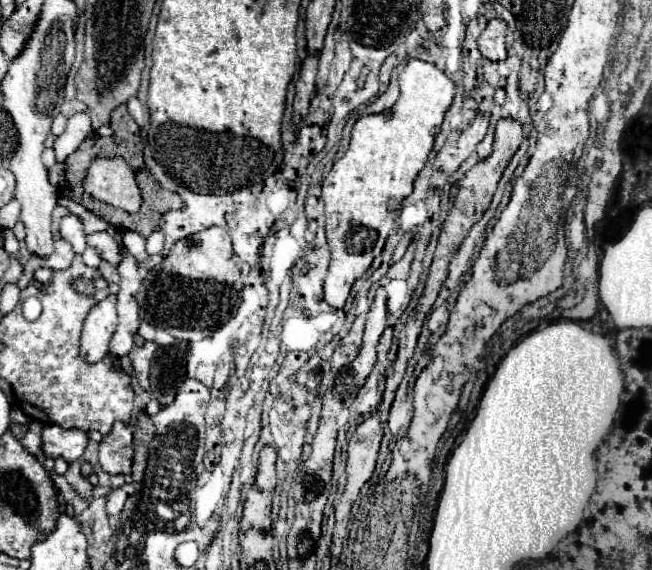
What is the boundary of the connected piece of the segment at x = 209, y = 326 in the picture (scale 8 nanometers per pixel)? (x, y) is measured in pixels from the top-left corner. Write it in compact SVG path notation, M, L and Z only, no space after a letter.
M209 227L177 241L161 261L159 271L147 273L139 293L141 319L165 329L177 339L199 341L235 317L241 305L241 269L233 259L231 237L223 227Z

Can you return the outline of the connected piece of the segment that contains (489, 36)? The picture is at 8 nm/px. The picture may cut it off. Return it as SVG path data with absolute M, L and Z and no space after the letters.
M491 19L481 37L477 39L479 51L489 61L505 61L507 49L505 49L505 31L507 25L503 19Z

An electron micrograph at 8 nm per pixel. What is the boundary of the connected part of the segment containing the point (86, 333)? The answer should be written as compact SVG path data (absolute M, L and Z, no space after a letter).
M109 295L101 305L95 305L85 319L81 333L81 357L87 363L97 363L109 353L111 335L117 329L117 311L115 295Z

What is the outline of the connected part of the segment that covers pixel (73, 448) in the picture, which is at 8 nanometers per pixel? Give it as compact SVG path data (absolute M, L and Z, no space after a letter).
M45 425L41 431L41 447L47 459L63 457L67 463L79 459L89 437L79 429L63 429L59 425Z

